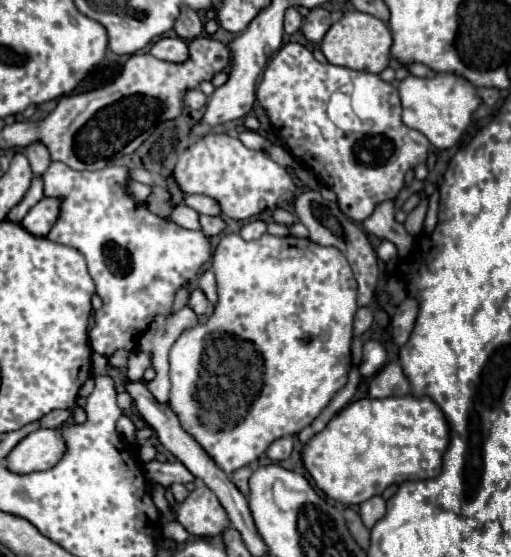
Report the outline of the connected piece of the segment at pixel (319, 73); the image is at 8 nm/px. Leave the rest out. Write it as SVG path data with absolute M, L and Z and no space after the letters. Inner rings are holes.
M285 44L273 56L257 88L257 100L267 110L287 150L299 158L303 166L313 170L325 186L335 190L339 208L353 222L365 220L377 204L395 198L403 188L405 174L429 158L431 142L401 122L401 102L393 84L381 80L377 74L317 62L301 44ZM337 90L345 90L345 96L333 96Z

